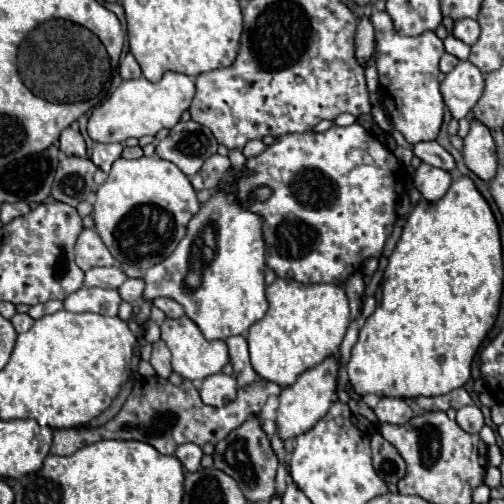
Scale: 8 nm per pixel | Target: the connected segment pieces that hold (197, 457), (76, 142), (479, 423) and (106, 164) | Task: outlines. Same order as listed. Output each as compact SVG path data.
M192 442L180 444L180 446L176 448L176 458L184 464L184 468L186 468L188 472L196 472L196 470L200 468L202 456L204 456L202 448L200 448L198 444L192 444Z
M66 128L60 136L60 150L66 156L86 156L86 142L82 138L82 134L76 128Z
M470 404L470 406L464 406L464 408L458 410L456 422L464 432L478 434L480 428L484 426L484 416L482 416L482 412L480 412L480 408L476 404Z
M94 144L90 158L98 168L102 168L104 172L110 172L112 162L120 158L122 148L124 148L122 144Z

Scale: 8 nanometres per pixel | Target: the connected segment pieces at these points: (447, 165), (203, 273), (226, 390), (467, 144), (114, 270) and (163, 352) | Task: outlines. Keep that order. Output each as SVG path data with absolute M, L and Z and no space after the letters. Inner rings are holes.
M418 142L412 146L412 152L426 164L430 166L438 166L442 170L452 172L454 166L454 158L438 144L438 142Z
M230 150L228 158L230 170L214 188L210 200L204 202L198 214L188 222L186 236L180 240L178 248L172 252L172 256L164 258L160 264L154 264L144 272L144 298L154 300L158 296L164 296L176 300L208 340L226 340L228 336L246 334L248 328L258 322L268 310L268 300L264 296L264 218L252 212L236 192L238 178L246 174L246 156L238 150ZM208 224L216 228L216 242L212 246L204 242L204 228ZM194 274L198 274L196 286L188 282L188 278Z
M222 372L204 378L200 388L202 402L208 406L224 406L236 398L236 392L238 392L236 378Z
M478 120L470 122L470 132L464 138L464 148L462 148L464 164L478 174L482 180L490 182L496 174L496 146L492 140L490 130L480 124Z
M110 266L110 268L90 268L84 274L84 286L100 286L100 288L120 288L120 284L126 280L122 268Z
M158 340L158 342L152 344L150 364L154 366L154 370L156 370L158 376L162 376L162 378L170 376L170 372L172 372L172 368L170 368L170 350L164 344L164 340Z

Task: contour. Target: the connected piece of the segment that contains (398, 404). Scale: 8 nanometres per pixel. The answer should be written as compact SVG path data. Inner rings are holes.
M382 396L378 400L378 404L374 406L374 414L378 416L378 420L384 424L404 424L414 416L412 406L404 400L404 398L390 398L390 396Z

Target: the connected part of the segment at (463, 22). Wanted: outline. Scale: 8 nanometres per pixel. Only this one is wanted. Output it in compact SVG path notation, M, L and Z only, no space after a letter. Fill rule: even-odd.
M460 18L460 20L454 20L454 30L452 30L452 34L454 34L458 40L466 42L468 46L472 46L472 44L478 40L478 36L480 36L480 26L478 26L478 22L472 20L472 18Z

